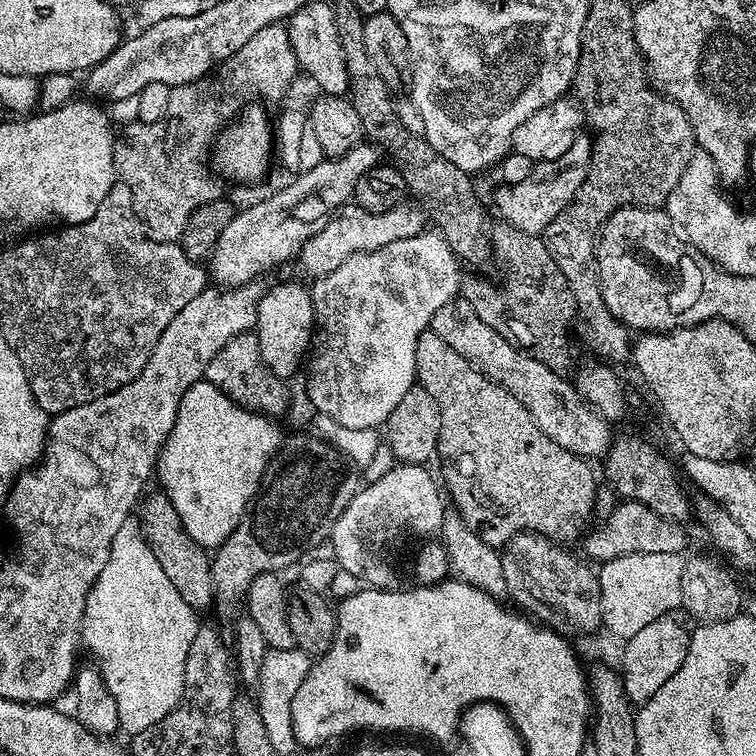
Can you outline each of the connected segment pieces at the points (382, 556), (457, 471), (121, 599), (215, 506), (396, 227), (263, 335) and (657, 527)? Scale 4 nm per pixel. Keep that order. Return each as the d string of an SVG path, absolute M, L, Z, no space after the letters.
M397 463L395 468L382 474L382 478L365 483L365 488L363 485L356 491L332 527L330 537L334 544L335 561L343 571L360 577L365 585L387 589L392 580L391 548L407 532L412 536L439 533L446 500L441 485L438 480L436 485L428 470L422 464Z
M430 330L424 332L418 338L416 378L419 387L427 390L430 398L434 398L434 402L438 402L438 410L442 414L438 461L440 460L441 466L444 467L445 481L443 480L443 483L446 485L447 495L450 497L450 500L450 495L452 495L453 501L451 500L451 503L456 511L462 514L466 526L470 526L470 530L474 530L474 534L478 534L478 538L482 538L484 544L488 544L497 550L503 549L504 545L516 533L522 531L537 532L539 536L546 536L549 540L560 546L568 546L571 540L577 539L576 541L579 541L581 539L582 533L589 527L588 519L593 519L594 516L594 498L596 497L598 487L596 476L592 473L591 466L588 465L591 463L585 457L575 456L570 450L558 446L558 442L550 442L550 438L546 438L546 434L542 434L542 430L538 430L534 418L530 418L526 406L522 406L522 402L518 402L518 398L514 398L514 394L510 394L505 388L498 386L490 378L483 376L478 370L474 370L474 366L466 363L462 358L462 354L458 354L452 347L446 346L446 342L442 342L442 338L438 338L438 334L434 334Z
M130 518L122 522L122 530L112 544L112 556L106 562L106 570L94 582L90 594L86 598L82 644L92 651L110 694L114 694L114 702L118 702L120 728L135 734L146 730L146 726L154 726L166 714L177 708L180 697L184 694L184 675L186 674L186 654L190 654L190 642L194 642L194 634L198 627L197 609L189 606L174 590L174 582L166 578L162 566L158 566L158 558L145 542L140 533L140 521Z
M206 379L194 382L182 394L174 426L160 447L154 476L174 502L186 534L198 546L215 550L234 534L234 526L256 499L264 474L280 451L282 435L276 424L271 416L241 408Z
M355 202L345 204L336 215L328 219L322 230L318 230L318 234L314 234L314 238L310 238L310 242L306 242L306 246L302 246L298 265L300 264L301 270L306 275L319 278L330 274L330 270L338 270L338 266L354 254L382 250L382 246L390 246L390 242L414 238L419 232L425 231L426 216L415 203L412 203L413 205L411 203L399 204L394 206L394 210L382 214L362 210Z
M276 284L265 291L258 302L254 333L261 346L266 366L281 378L289 378L301 371L314 335L316 315L312 305L312 294L300 284Z
M633 500L621 502L614 510L614 514L603 517L599 523L600 525L596 529L593 527L582 540L585 552L583 555L589 561L603 562L624 554L680 554L688 544L683 523L662 518L654 514L650 506L642 506Z

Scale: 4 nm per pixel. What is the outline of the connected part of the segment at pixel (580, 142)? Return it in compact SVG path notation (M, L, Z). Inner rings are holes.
M581 134L574 146L562 154L562 158L533 163L530 174L523 182L500 186L496 192L499 219L531 236L543 234L546 226L550 226L550 222L554 222L554 218L558 218L558 214L562 214L562 210L566 210L566 206L572 203L574 194L578 194L592 162L593 143L591 135Z

